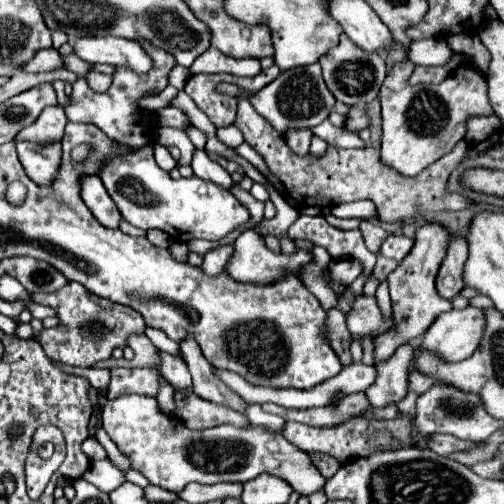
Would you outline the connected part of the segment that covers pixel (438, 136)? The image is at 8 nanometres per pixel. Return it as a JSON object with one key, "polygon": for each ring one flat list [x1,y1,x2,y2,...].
{"polygon":[[397,62,379,92,383,110,383,142,381,160,405,176,415,176,441,156,445,156,459,140,465,138,465,123,471,116,491,116,493,106,487,96,487,78,473,66,459,66,441,84,409,84,415,64]]}

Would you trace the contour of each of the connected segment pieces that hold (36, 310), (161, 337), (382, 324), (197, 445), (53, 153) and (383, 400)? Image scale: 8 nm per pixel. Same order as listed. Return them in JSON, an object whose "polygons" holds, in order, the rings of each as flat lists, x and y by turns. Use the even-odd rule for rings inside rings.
{"polygons":[[[31,302,31,304,29,304,29,310,31,310,33,318,39,318,39,320,45,320,45,318,49,318,49,316,57,316,57,312,55,312,51,306,35,304,35,302]],[[147,326,147,330,145,330,145,334,149,336,149,340,159,348,159,350,165,350,165,352,169,352,169,354,173,354,173,356,179,356,179,348,177,348,177,342,173,342,163,330,159,330,159,328,151,328,151,326]],[[359,296,353,302,353,310,347,316,347,326,355,338,371,334,379,336,393,326,393,320,383,320,381,310,373,296]],[[131,394,107,400,103,408,103,428,119,450,131,458,135,470,143,472,151,484,169,492,181,492,189,482,213,484,217,482,217,468,225,468,225,480,227,476,241,476,241,482,267,472,287,480,295,492,305,496,325,486,325,478,311,458,283,436,269,434,255,426,215,426,201,432,189,430,177,418,163,414,155,398]],[[19,142,17,144,17,154,19,160,27,172,27,176,35,184,53,184,59,166,61,166,61,146,51,144,51,146,37,146,31,142]],[[403,344,399,346,391,358,381,360,375,364,377,378,365,390,369,402,377,406,385,406,389,402,399,402,407,394,407,374,413,362,413,346]]]}

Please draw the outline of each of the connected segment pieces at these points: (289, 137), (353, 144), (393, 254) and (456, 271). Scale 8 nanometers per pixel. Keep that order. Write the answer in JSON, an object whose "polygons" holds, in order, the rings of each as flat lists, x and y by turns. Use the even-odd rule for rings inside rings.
{"polygons":[[[310,129,289,130,285,135,286,143,297,156,305,156,309,152,312,136]],[[329,120,315,126,313,134,323,138,329,146,337,146,337,148,363,148,365,146,365,142,357,134,353,134,345,128,337,128]],[[393,234,393,236,389,236,385,242,383,242,383,246,381,246,381,254,383,256,387,256,387,258,393,258,393,260,397,260,397,262,401,262,407,254,409,254,409,250,413,248,413,240,411,238,407,238,407,236,401,236,401,234]],[[449,232,449,246,447,246,447,254,445,260,441,262,441,268,437,272,437,292,447,298,453,300,463,288,463,264,467,260,467,242,465,238]]]}

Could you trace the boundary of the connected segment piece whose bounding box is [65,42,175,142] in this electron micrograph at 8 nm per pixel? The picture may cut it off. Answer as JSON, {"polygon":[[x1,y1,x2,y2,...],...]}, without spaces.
{"polygon":[[143,42,143,48,149,52,149,56,155,62,155,66,153,66,153,70,149,74,139,76,133,70,119,66,119,70,113,76,111,88,103,93,93,92,87,86,85,78,77,78,73,82,73,94,71,94,75,106,67,106,65,108,67,118,71,122,89,122,89,124,95,124,109,138,113,138,117,142,131,142,131,136,133,136,135,126,137,126,137,120,133,120,133,112,137,110,137,102,143,96,151,94,151,92,161,92,167,86,167,74,169,74,169,70,175,66,175,60,173,60,173,56,169,52,163,52,161,48,153,48,151,44,145,44,145,42]]}

